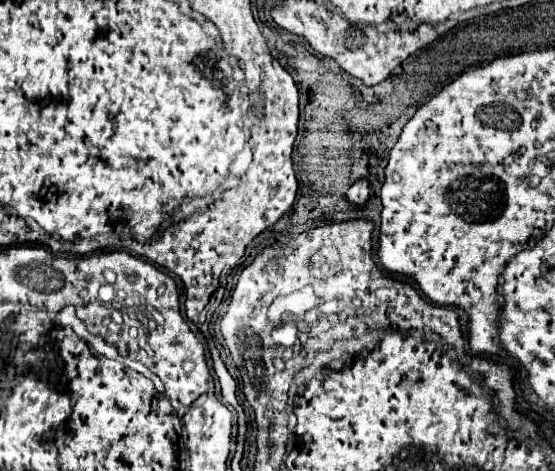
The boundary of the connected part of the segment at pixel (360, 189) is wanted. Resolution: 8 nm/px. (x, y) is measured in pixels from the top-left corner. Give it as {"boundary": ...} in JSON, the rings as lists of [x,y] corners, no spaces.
{"boundary":[[[358,180],[346,192],[346,200],[354,208],[362,208],[368,202],[368,196],[370,196],[370,192],[368,192],[368,180]]]}

